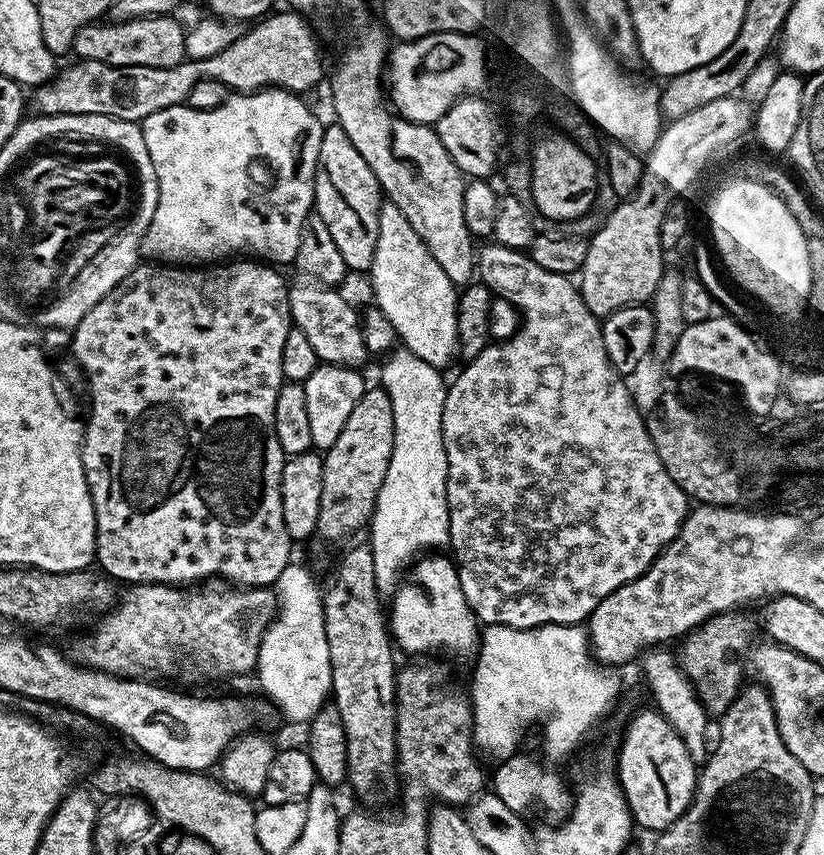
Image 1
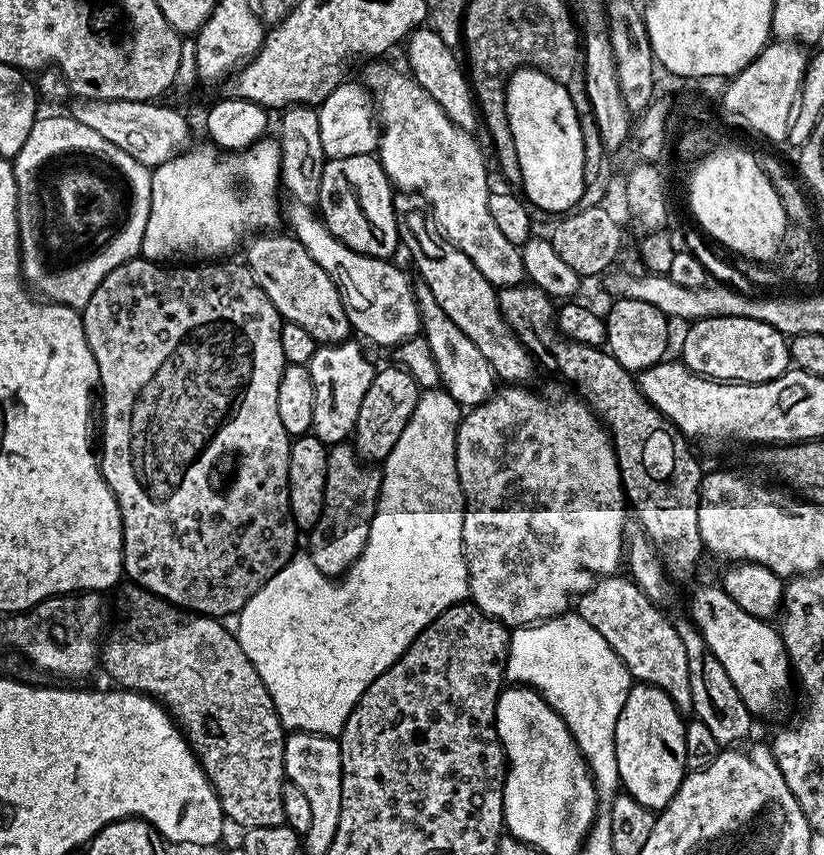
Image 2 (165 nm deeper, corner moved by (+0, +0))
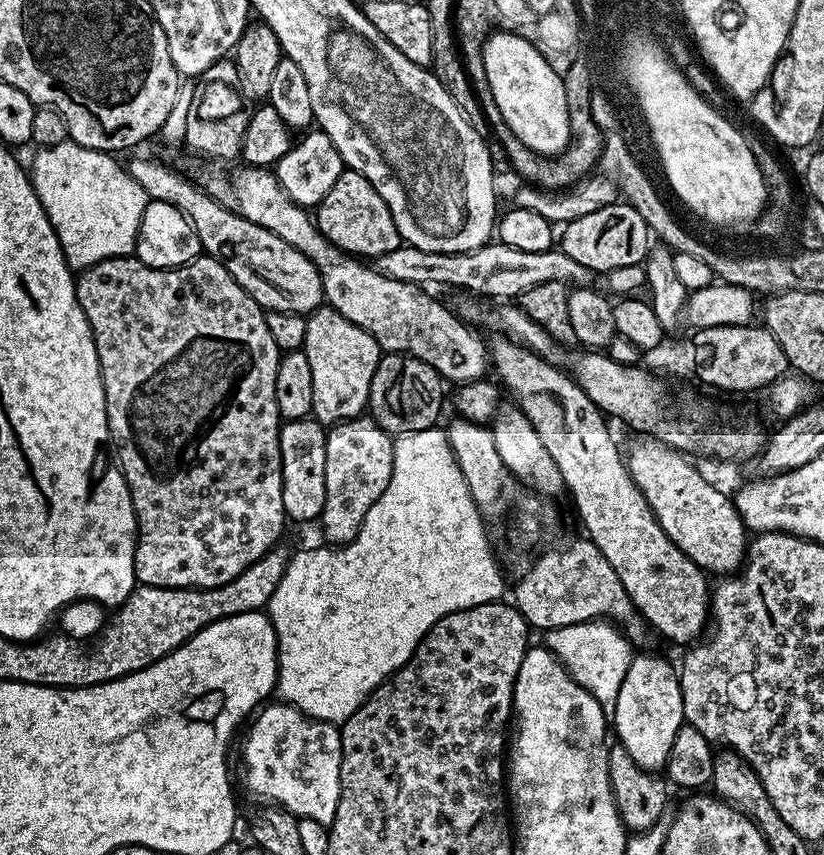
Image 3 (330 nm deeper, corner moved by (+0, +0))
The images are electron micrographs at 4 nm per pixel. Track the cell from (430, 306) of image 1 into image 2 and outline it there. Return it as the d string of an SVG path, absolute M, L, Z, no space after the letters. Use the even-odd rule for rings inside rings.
M417 283L414 291L416 303L420 305L422 335L430 346L430 354L434 354L434 362L438 362L440 382L444 391L449 392L465 409L477 408L479 404L486 403L498 384L498 377L490 362L486 362L482 350L478 350L478 346L474 346L474 342L470 342L470 338L466 338L466 334L462 334L462 330L458 330L458 326L448 320L442 306L438 306L434 294L430 294L424 283Z

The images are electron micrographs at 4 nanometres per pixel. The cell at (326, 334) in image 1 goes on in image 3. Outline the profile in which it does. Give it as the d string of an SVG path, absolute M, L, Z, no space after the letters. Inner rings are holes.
M132 160L127 161L128 172L142 186L142 190L149 200L161 200L176 205L181 214L192 224L192 229L198 234L201 249L207 255L218 258L220 263L226 266L228 273L241 284L247 292L252 295L254 302L258 302L260 307L268 312L299 312L301 314L311 314L325 303L324 283L320 277L320 272L290 242L282 242L278 234L250 222L246 218L236 216L228 208L223 208L218 201L210 198L208 193L200 187L199 183L187 180L184 176L179 176L176 172L171 172L164 164L159 164L156 160Z

